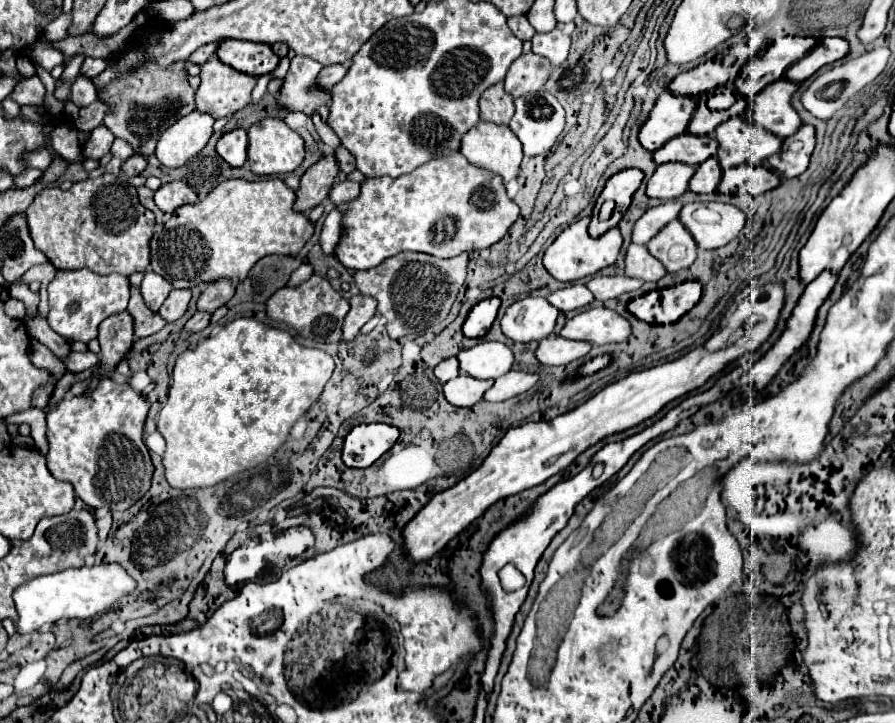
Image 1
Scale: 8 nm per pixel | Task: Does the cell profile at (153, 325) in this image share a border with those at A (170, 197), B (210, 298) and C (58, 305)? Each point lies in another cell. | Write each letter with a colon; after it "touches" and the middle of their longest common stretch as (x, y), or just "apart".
A: apart
B: apart
C: touches (129, 298)

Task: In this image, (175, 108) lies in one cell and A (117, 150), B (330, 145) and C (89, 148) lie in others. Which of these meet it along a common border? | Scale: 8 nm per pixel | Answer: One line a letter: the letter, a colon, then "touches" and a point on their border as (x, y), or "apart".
A: touches (127, 142)
B: apart
C: touches (109, 130)

